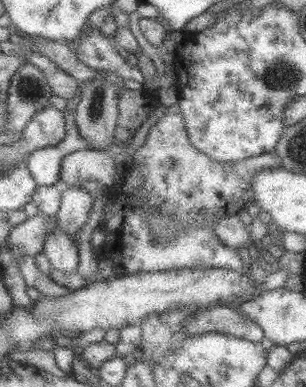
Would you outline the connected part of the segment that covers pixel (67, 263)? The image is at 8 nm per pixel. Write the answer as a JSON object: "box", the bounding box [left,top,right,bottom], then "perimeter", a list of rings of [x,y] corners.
{"box":[44,230,80,275],"perimeter":[[[56,230],[46,238],[44,253],[53,264],[53,268],[71,275],[78,272],[76,268],[80,266],[80,250],[76,241],[68,233]]]}

